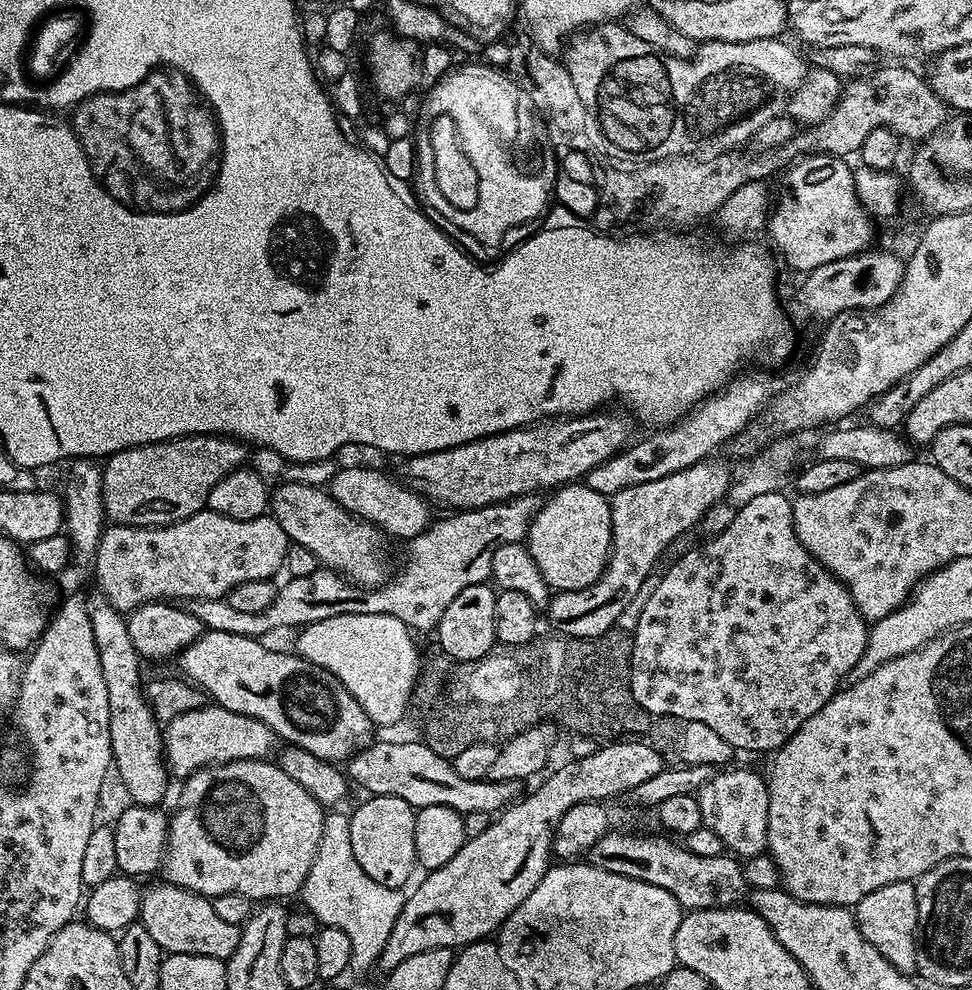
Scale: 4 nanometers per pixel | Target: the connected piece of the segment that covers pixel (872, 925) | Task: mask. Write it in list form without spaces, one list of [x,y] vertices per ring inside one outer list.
[[[911,880],[894,882],[890,886],[882,886],[874,890],[874,894],[866,894],[862,902],[854,906],[856,925],[862,930],[862,938],[870,942],[899,972],[912,974],[916,972],[916,954],[918,941],[916,927],[918,926],[918,902],[916,901],[916,886]]]

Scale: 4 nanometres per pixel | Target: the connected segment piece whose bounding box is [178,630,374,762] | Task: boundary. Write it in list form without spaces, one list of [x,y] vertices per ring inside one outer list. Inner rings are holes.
[[[204,630],[189,648],[180,653],[178,663],[184,679],[198,685],[210,697],[213,705],[234,710],[234,714],[258,718],[266,726],[270,726],[270,730],[275,732],[281,741],[287,742],[293,748],[310,750],[310,754],[323,760],[347,762],[357,752],[373,743],[372,719],[368,717],[366,710],[362,710],[362,706],[358,706],[350,690],[342,686],[337,676],[330,674],[325,668],[311,664],[299,654],[266,650],[254,636]]]

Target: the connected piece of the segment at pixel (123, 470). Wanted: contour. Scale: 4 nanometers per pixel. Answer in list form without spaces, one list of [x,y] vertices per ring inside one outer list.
[[[179,436],[177,440],[160,440],[157,444],[143,444],[127,448],[103,461],[101,496],[104,515],[112,524],[129,524],[135,528],[155,528],[162,524],[176,524],[188,520],[208,507],[210,490],[236,468],[245,467],[249,449],[231,436]]]

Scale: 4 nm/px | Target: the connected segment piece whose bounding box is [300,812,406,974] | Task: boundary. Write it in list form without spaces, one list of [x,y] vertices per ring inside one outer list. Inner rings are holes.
[[[330,812],[325,815],[319,848],[304,879],[300,898],[323,927],[345,931],[351,948],[349,971],[364,974],[375,967],[394,922],[401,913],[406,894],[403,889],[379,885],[362,870],[350,845],[349,815]]]

